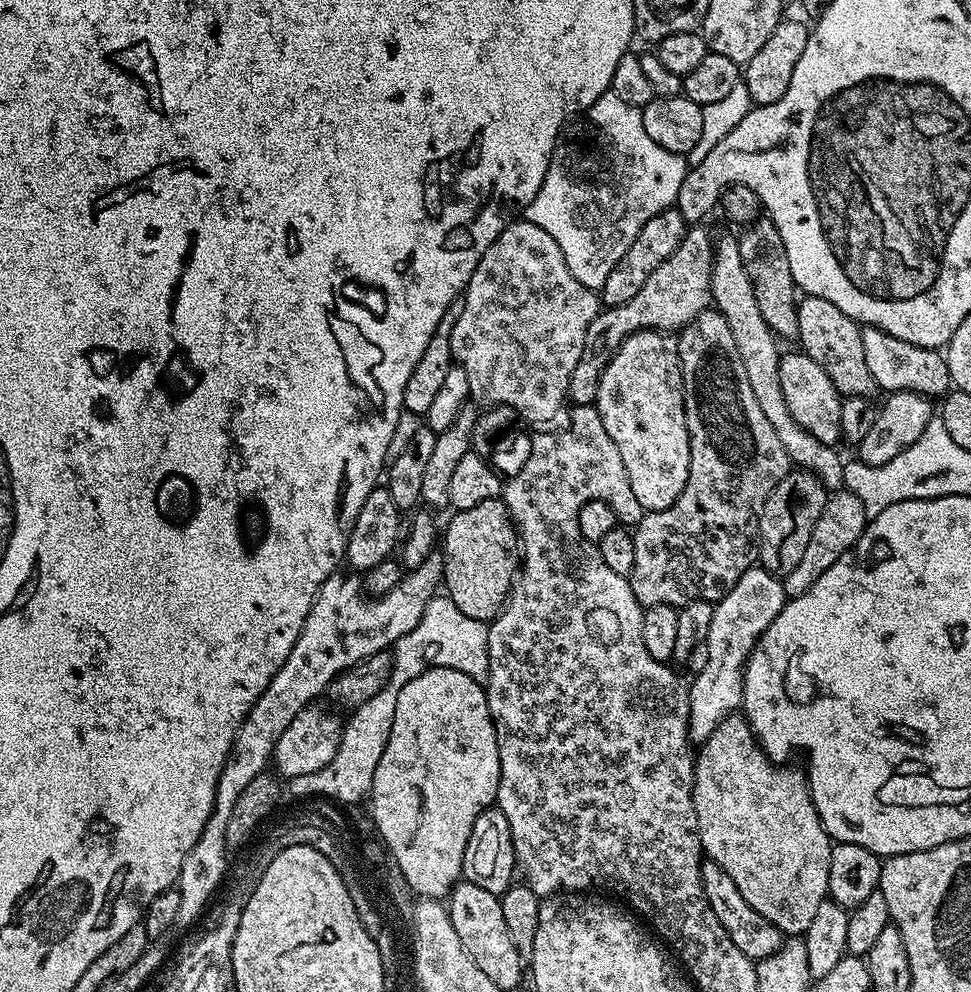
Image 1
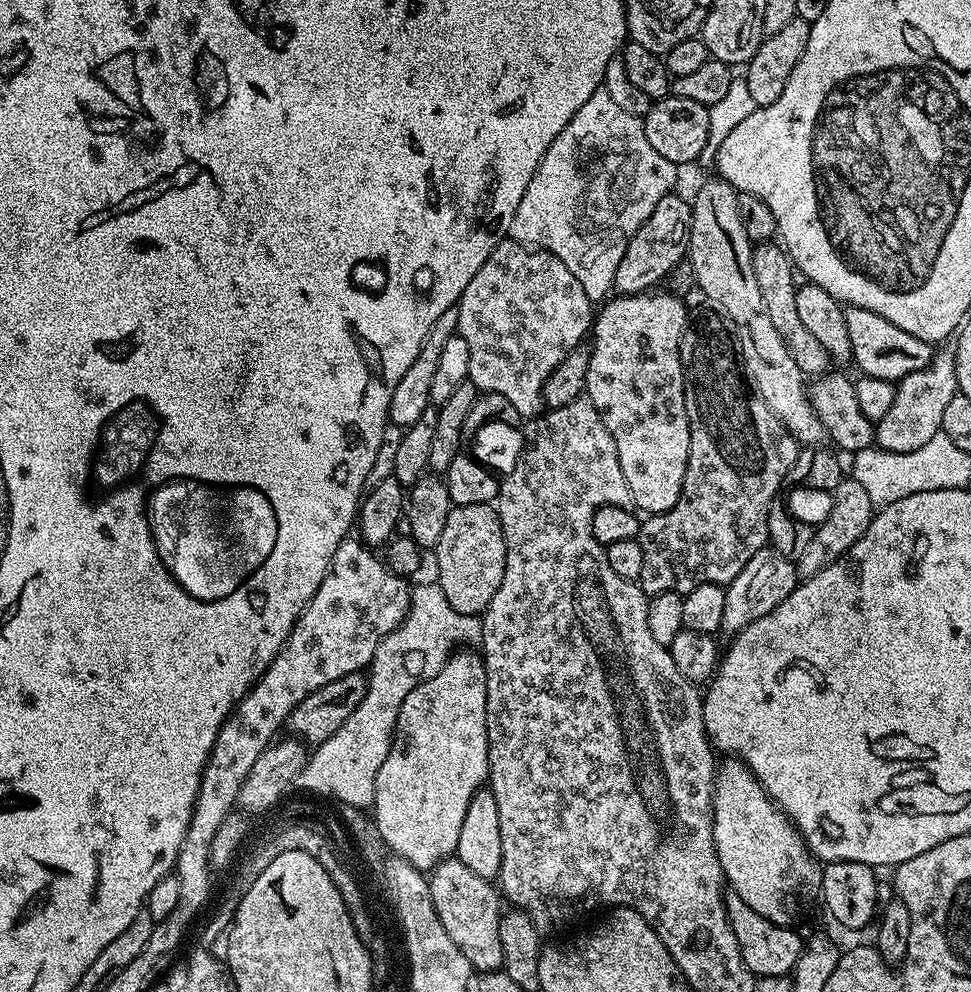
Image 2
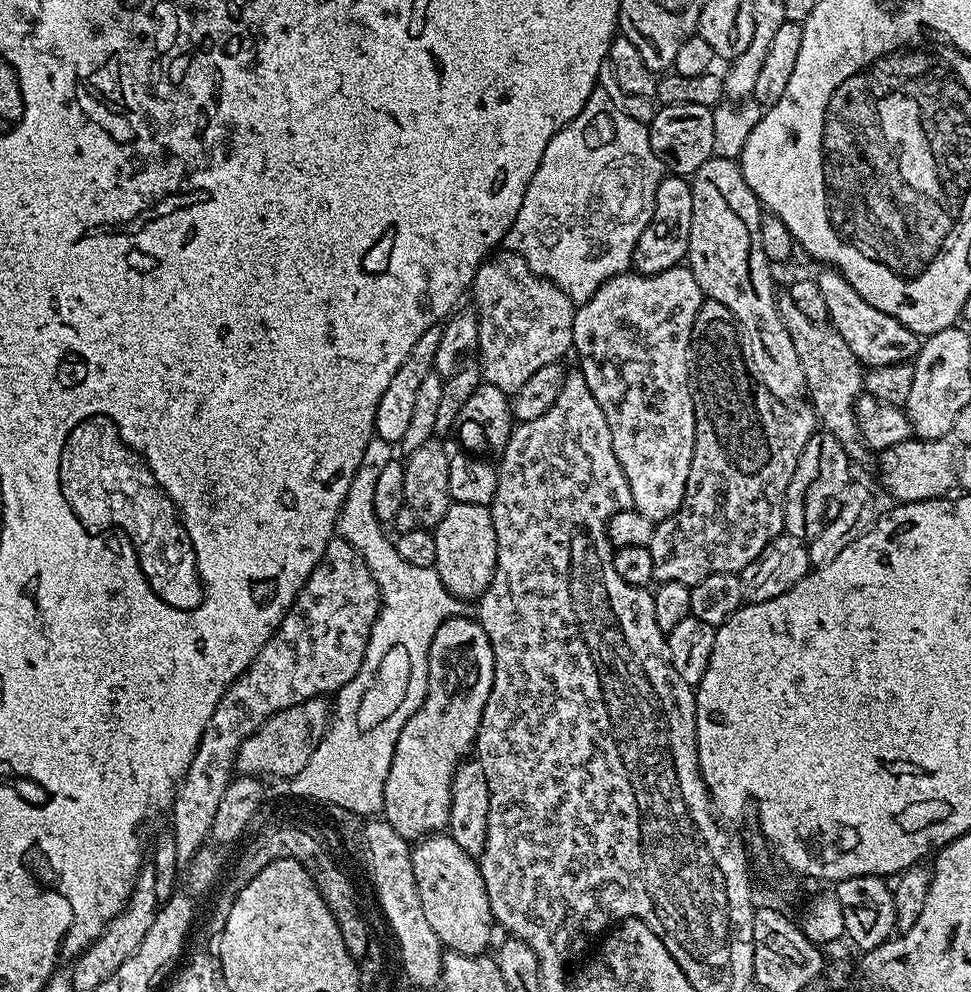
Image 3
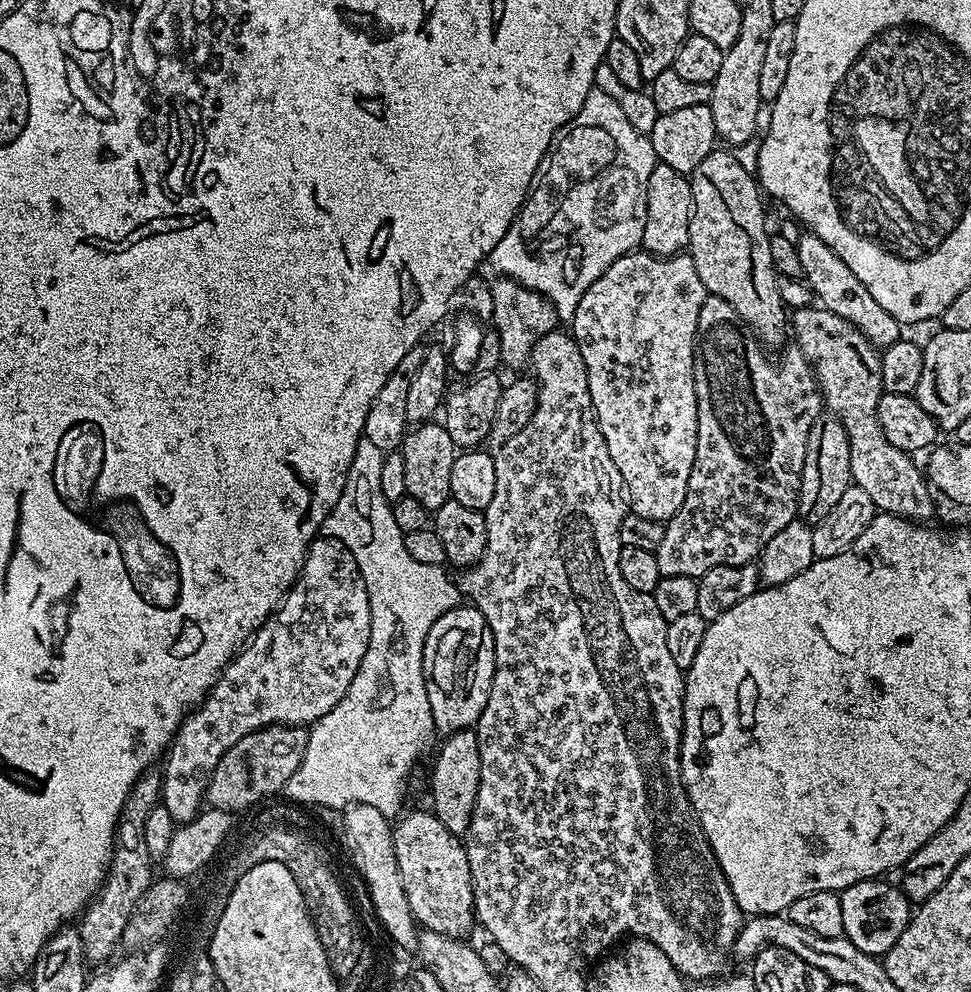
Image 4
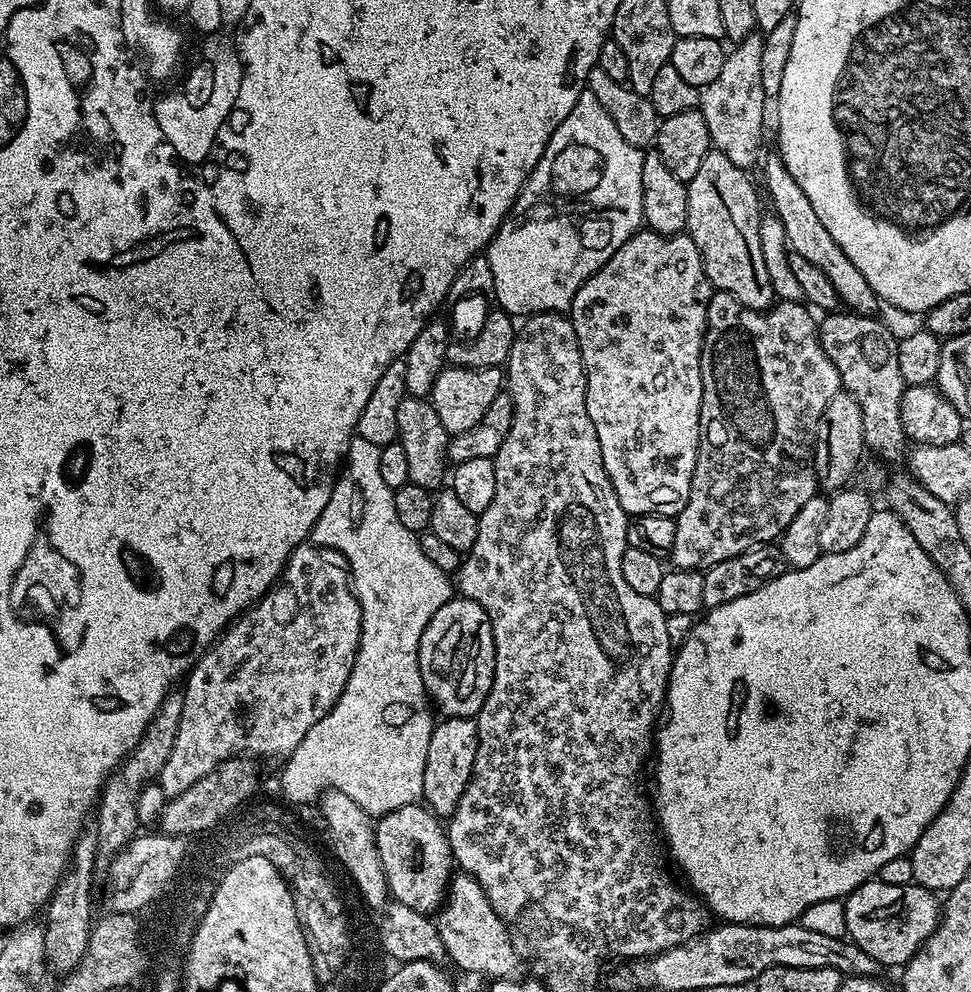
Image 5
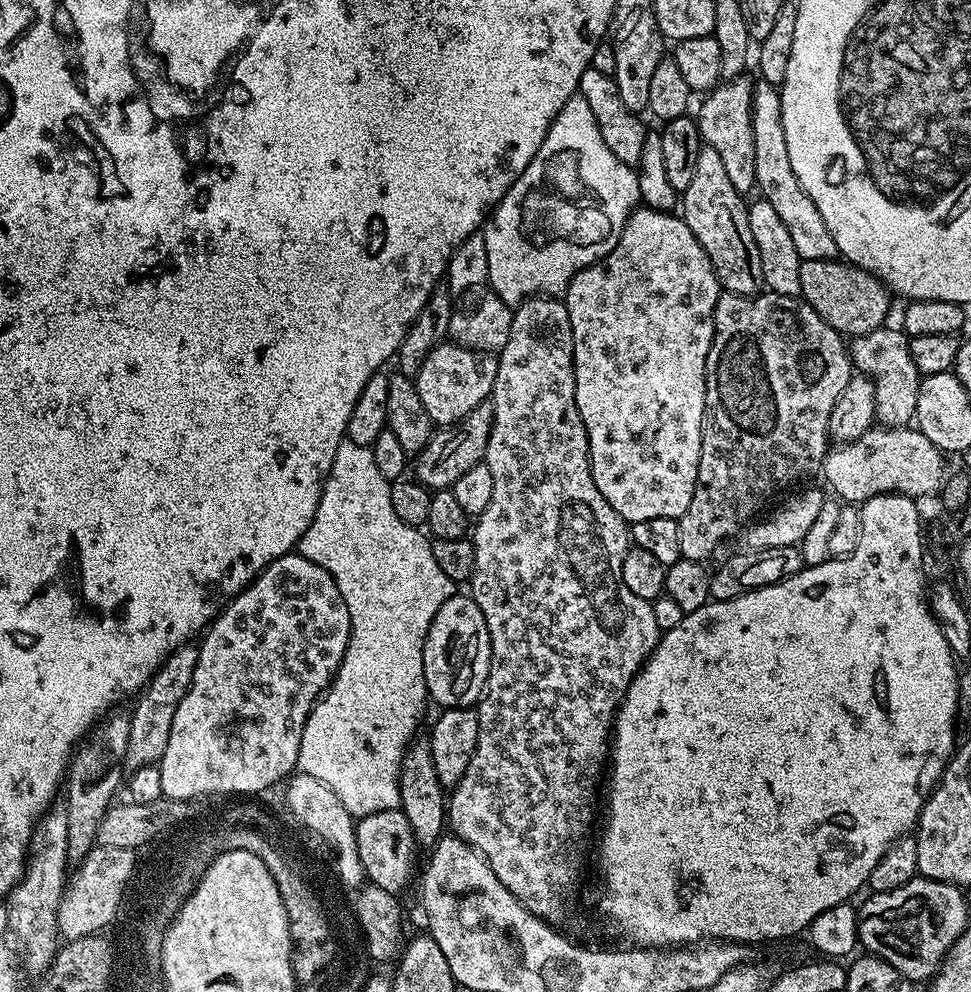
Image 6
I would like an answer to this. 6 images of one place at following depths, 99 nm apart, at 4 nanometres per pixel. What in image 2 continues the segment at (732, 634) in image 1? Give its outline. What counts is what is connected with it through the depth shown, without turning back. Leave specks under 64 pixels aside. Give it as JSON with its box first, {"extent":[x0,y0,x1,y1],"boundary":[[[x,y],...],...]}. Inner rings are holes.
{"extent":[720,546,798,634],"boundary":[[[765,546],[742,566],[742,574],[734,578],[726,588],[726,611],[722,614],[720,632],[735,634],[741,632],[750,622],[770,614],[788,595],[794,591],[798,583],[795,563],[789,557],[776,551],[771,546]]]}

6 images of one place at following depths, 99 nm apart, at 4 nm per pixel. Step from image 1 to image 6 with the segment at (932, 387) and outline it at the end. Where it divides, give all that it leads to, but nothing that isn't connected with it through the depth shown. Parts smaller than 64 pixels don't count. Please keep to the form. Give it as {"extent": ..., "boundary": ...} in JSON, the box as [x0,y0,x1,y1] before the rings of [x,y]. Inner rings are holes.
{"extent":[752,79,837,260],"boundary":[[[757,79],[752,86],[752,114],[754,134],[754,178],[759,195],[782,218],[786,230],[798,250],[801,260],[837,259],[836,243],[818,214],[818,206],[802,190],[798,177],[794,175],[794,166],[790,166],[790,154],[786,151],[786,130],[782,130],[782,102],[777,85],[767,84]]]}

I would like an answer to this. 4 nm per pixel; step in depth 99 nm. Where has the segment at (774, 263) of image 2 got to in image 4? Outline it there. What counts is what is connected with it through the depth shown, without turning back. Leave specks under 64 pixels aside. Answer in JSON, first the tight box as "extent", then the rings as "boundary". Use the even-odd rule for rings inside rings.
{"extent":[790,306,936,522],"boundary":[[[800,306],[790,316],[790,332],[796,335],[795,347],[799,348],[803,356],[808,359],[808,365],[816,374],[816,382],[820,386],[822,404],[831,415],[836,416],[842,422],[846,430],[846,438],[850,442],[850,474],[852,483],[866,490],[870,494],[870,502],[881,513],[889,516],[901,516],[903,520],[913,522],[928,522],[936,512],[936,504],[932,501],[933,489],[926,479],[925,473],[915,464],[909,453],[898,450],[898,446],[888,441],[886,434],[882,432],[882,425],[878,422],[878,402],[884,395],[884,383],[882,382],[882,366],[880,365],[880,352],[868,341],[861,332],[846,318],[838,318],[830,310],[823,306]]]}

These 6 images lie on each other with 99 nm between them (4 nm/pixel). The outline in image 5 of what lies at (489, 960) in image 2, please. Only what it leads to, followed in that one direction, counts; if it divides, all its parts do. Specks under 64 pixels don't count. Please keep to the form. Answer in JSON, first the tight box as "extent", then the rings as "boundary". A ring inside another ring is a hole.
{"extent":[374,804,454,915],"boundary":[[[411,804],[379,817],[374,827],[376,849],[393,901],[424,915],[439,911],[454,872],[447,831],[439,817],[425,805]]]}

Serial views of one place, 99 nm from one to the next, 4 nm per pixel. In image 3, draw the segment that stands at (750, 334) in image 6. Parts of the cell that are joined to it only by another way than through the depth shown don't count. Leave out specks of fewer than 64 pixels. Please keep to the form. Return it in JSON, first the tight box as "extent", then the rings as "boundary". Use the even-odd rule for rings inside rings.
{"extent":[648,299,818,586],"boundary":[[[705,299],[694,318],[694,326],[690,334],[690,346],[688,347],[688,387],[692,390],[696,433],[694,434],[694,454],[690,462],[690,474],[686,478],[686,494],[682,498],[682,506],[678,506],[676,513],[657,523],[654,534],[648,543],[648,549],[650,550],[650,558],[654,558],[653,581],[660,584],[682,582],[691,586],[702,582],[702,578],[706,578],[715,572],[735,572],[739,574],[746,566],[750,566],[750,562],[754,562],[754,558],[758,558],[758,554],[762,554],[762,550],[775,536],[781,535],[785,531],[784,499],[786,498],[786,490],[790,486],[790,478],[794,478],[794,466],[798,466],[798,458],[802,454],[806,442],[812,436],[812,433],[817,431],[818,421],[811,407],[804,406],[804,408],[795,412],[792,409],[795,407],[776,400],[774,394],[770,394],[770,390],[758,387],[757,381],[749,369],[748,361],[744,359],[740,349],[740,330],[734,314],[730,314],[730,310],[726,310],[726,306],[722,306],[722,302],[717,300]]]}

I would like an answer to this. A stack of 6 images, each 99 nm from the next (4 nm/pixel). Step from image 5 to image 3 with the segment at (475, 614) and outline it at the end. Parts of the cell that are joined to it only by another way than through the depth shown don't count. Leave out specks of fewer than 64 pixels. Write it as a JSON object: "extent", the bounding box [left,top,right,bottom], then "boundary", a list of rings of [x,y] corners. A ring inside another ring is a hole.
{"extent":[383,615,494,842],"boundary":[[[471,615],[451,616],[442,622],[442,626],[438,626],[438,634],[434,634],[428,655],[428,693],[424,704],[412,713],[406,726],[402,726],[402,734],[398,734],[390,774],[384,787],[383,819],[388,820],[390,826],[394,826],[394,830],[402,834],[406,841],[416,842],[433,833],[443,833],[448,827],[452,779],[457,764],[473,751],[482,722],[482,710],[490,696],[494,662],[490,638],[479,619]]]}

